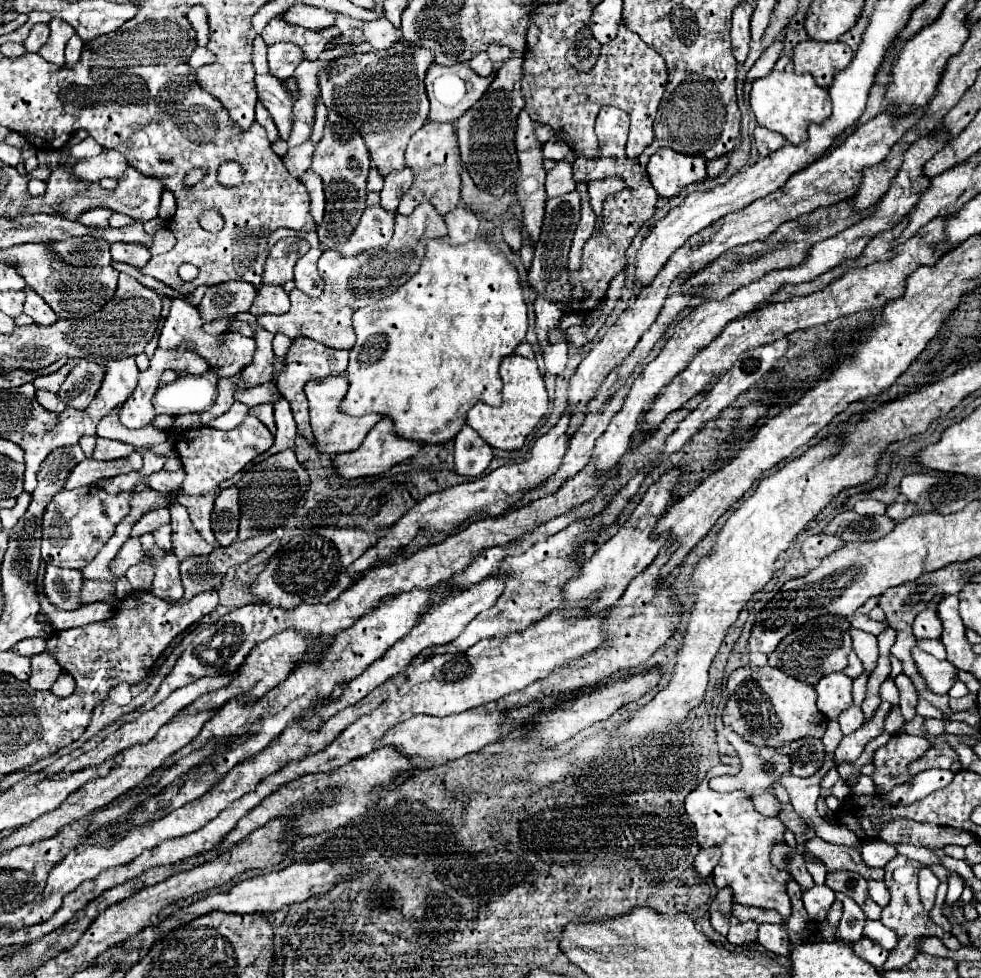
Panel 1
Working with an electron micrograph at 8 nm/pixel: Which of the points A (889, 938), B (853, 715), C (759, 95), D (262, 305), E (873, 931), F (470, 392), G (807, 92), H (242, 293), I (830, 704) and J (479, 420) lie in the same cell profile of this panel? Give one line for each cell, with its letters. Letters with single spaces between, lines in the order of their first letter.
A E
B
C G
D
F
H
I
J

